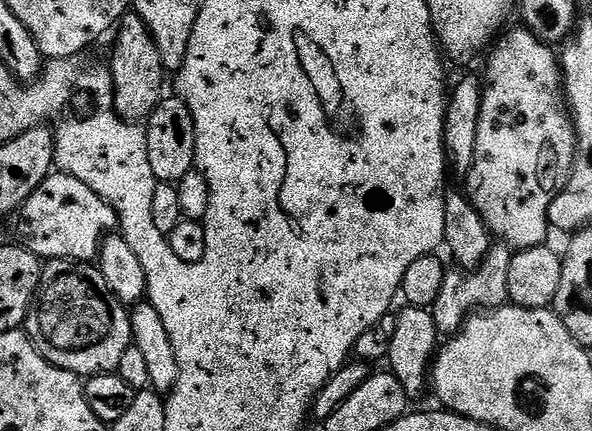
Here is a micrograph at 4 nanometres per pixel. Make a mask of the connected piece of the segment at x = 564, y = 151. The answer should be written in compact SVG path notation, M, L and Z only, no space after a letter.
M523 26L507 32L487 53L488 69L482 72L484 105L478 118L478 146L474 150L472 169L466 177L466 195L497 241L513 250L539 248L550 233L548 208L572 178L572 166L576 162L576 130L566 103L564 74L557 53Z

